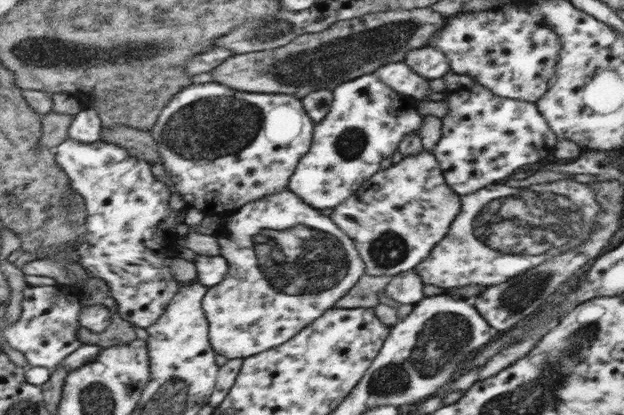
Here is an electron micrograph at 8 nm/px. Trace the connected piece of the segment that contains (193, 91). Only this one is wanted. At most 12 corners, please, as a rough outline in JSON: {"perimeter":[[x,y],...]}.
{"perimeter":[[180,89],[149,133],[206,215],[290,189],[295,95]]}

